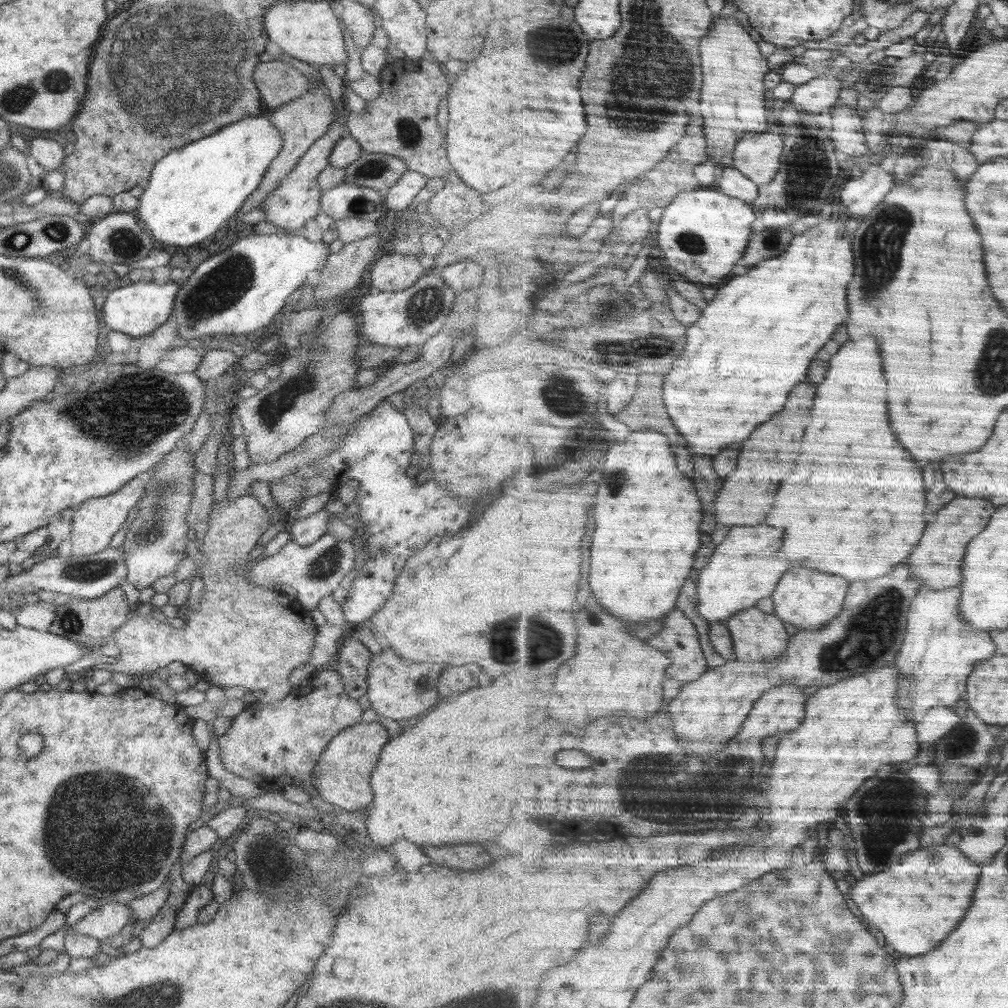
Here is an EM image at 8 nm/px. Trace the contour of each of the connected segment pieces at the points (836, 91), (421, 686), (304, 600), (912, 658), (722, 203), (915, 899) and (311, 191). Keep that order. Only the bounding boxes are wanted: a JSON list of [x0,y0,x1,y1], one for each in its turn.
[[790,74,842,114],[366,648,446,721],[247,533,356,612],[895,588,999,722],[654,186,759,284],[852,846,984,956],[264,116,348,232]]

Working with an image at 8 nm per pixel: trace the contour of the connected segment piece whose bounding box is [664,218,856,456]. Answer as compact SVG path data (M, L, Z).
M840 218L836 222L827 222L826 220L826 222L818 224L802 235L796 235L794 242L790 245L790 250L786 254L760 264L750 274L738 276L732 282L728 282L726 286L720 286L722 290L719 290L716 299L709 301L708 308L704 309L702 318L696 324L689 327L689 342L686 354L678 357L674 370L666 376L666 386L664 386L666 396L664 398L666 398L666 404L668 404L668 410L670 410L670 416L672 416L674 424L680 428L680 434L686 436L692 452L704 454L704 456L716 456L716 454L722 452L722 448L726 448L726 446L730 446L734 442L746 442L760 424L768 422L774 414L782 412L786 408L786 404L788 404L788 398L790 398L792 390L802 380L808 378L810 364L814 362L812 358L816 358L816 354L826 346L826 342L830 342L834 338L834 334L838 332L838 328L848 320L848 316L850 316L848 286L850 286L850 282L854 280L854 274L856 274L856 258L854 258L854 235L846 232L847 227L845 223Z

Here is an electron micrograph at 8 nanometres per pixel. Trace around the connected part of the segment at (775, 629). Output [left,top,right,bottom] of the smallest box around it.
[726,606,790,662]

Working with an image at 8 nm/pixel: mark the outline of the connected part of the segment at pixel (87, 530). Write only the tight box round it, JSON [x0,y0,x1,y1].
[70,478,146,556]

